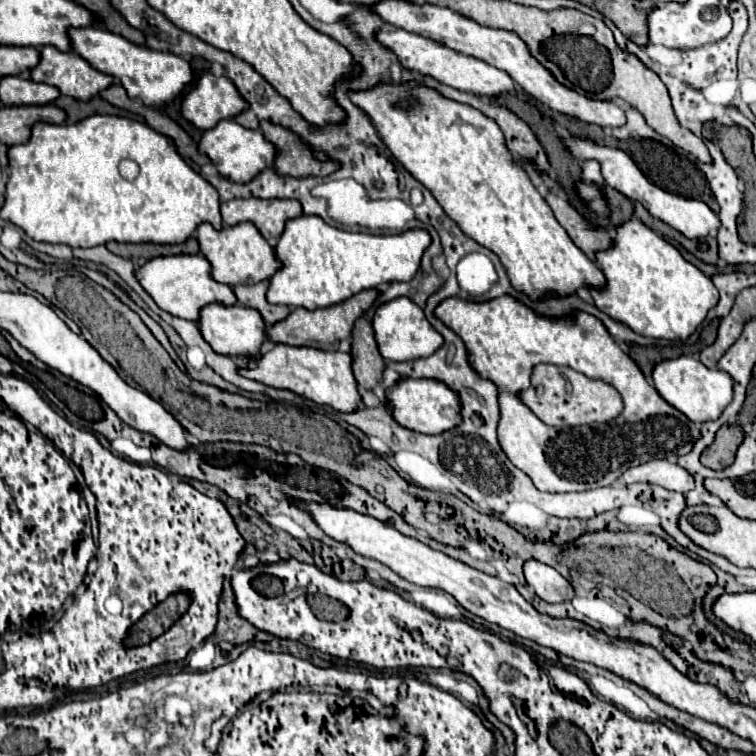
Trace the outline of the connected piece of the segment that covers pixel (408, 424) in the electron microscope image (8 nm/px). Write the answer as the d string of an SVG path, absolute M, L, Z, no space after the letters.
M402 380L390 392L390 410L400 426L420 434L442 434L460 424L460 396L440 380Z

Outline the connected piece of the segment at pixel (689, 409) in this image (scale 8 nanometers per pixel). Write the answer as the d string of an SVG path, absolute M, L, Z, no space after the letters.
M680 356L660 362L654 368L652 378L658 394L676 410L686 414L692 422L708 422L720 418L734 396L734 380L732 376L728 376L728 372L722 372L718 368L706 368L700 360L692 356Z

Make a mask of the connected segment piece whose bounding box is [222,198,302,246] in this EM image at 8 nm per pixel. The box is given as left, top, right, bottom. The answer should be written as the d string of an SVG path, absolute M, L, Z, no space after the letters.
M234 198L222 204L224 224L234 226L240 222L252 222L260 234L272 244L278 244L284 224L302 214L298 200L262 200L262 198Z

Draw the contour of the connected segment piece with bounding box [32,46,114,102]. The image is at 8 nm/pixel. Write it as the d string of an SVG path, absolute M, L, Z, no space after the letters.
M52 46L42 48L42 60L36 68L32 68L32 80L56 86L64 96L84 102L114 84L110 74L98 72L82 56L76 56L74 52L60 52Z

